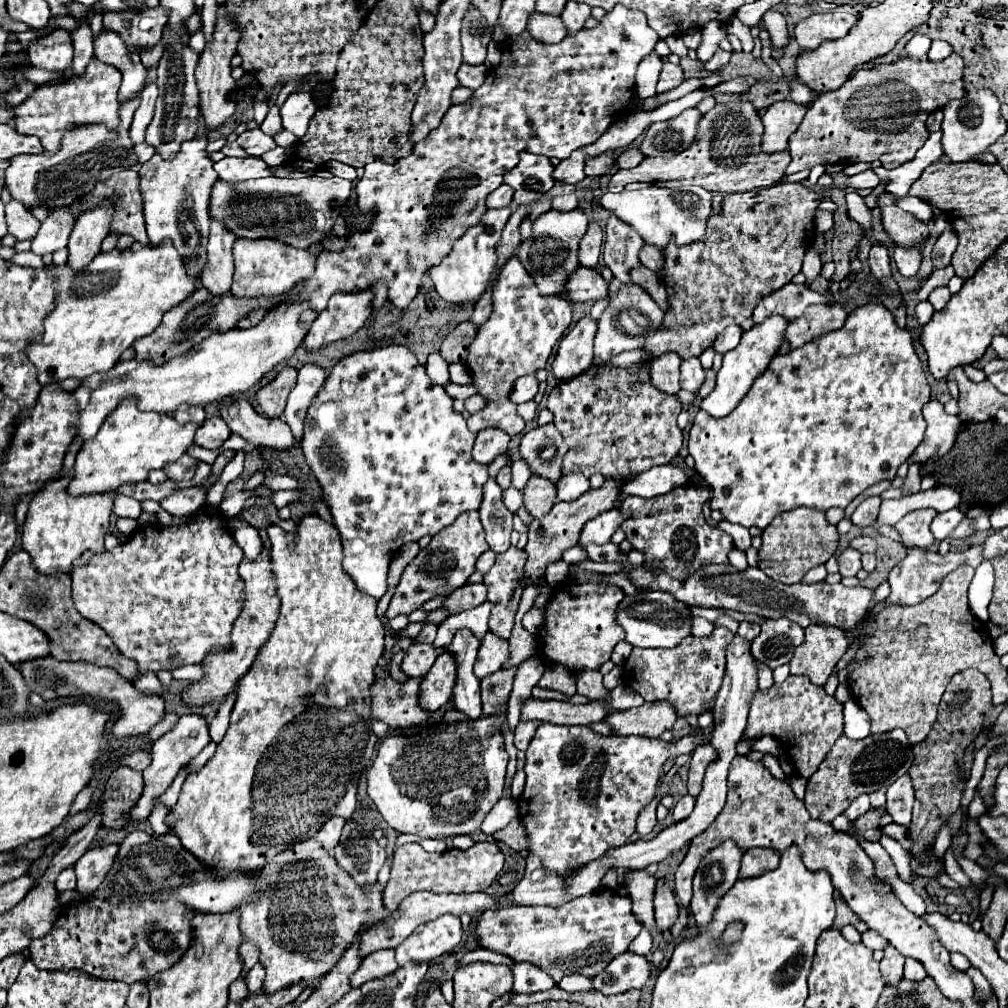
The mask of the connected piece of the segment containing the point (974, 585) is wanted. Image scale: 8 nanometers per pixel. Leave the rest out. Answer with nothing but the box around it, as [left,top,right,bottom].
[969,562,993,622]

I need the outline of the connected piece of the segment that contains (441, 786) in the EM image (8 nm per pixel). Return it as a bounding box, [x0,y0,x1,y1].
[367,710,507,838]

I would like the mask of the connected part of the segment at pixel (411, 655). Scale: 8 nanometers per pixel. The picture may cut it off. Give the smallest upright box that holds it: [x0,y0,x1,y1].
[401,644,441,678]

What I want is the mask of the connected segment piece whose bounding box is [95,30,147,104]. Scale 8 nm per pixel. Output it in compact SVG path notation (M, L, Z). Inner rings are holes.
M101 30L95 38L95 58L121 72L123 82L119 88L119 104L125 104L141 94L147 82L147 68L141 64L139 52L129 52L117 34Z

